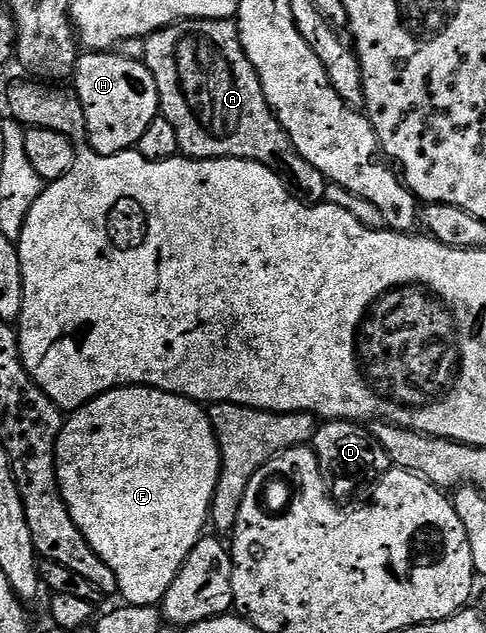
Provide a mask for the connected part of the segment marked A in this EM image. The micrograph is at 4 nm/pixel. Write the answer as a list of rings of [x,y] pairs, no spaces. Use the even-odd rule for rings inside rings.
[[[194,18],[175,22],[165,30],[148,35],[144,47],[146,56],[143,63],[150,76],[154,76],[154,84],[158,84],[160,114],[174,124],[183,157],[245,158],[247,162],[257,162],[275,172],[299,202],[314,206],[325,201],[329,181],[322,172],[318,172],[318,168],[314,168],[314,164],[307,162],[296,151],[296,145],[277,120],[262,92],[258,72],[242,48],[240,27],[235,21],[227,18]]]

